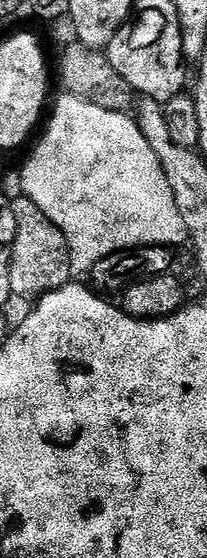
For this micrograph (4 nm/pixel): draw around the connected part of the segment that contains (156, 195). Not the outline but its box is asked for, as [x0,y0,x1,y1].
[21,94,190,274]

